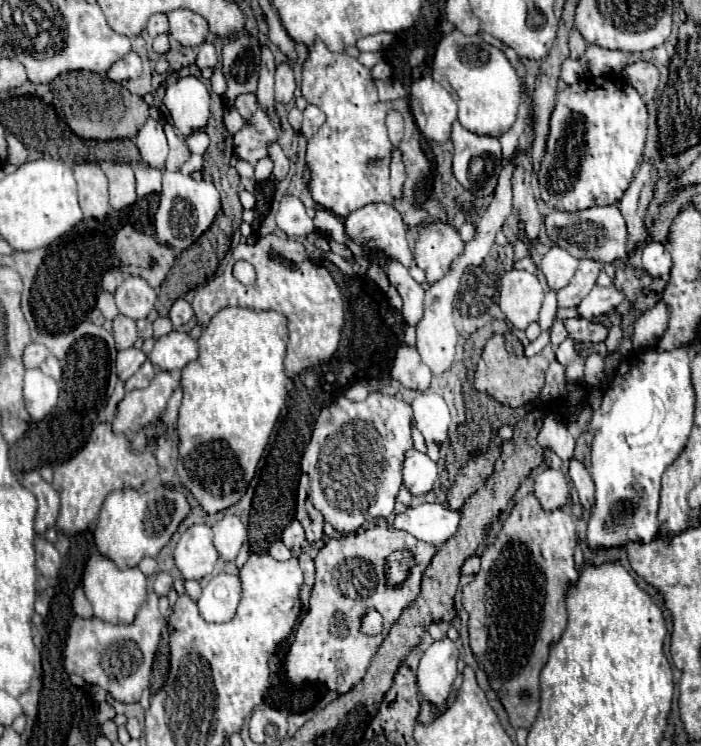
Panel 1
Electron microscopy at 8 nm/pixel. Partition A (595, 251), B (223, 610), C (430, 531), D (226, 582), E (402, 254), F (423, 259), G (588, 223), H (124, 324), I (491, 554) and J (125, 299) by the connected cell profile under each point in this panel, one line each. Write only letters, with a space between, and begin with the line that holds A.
A G
B D
C
E
F
H
I
J

